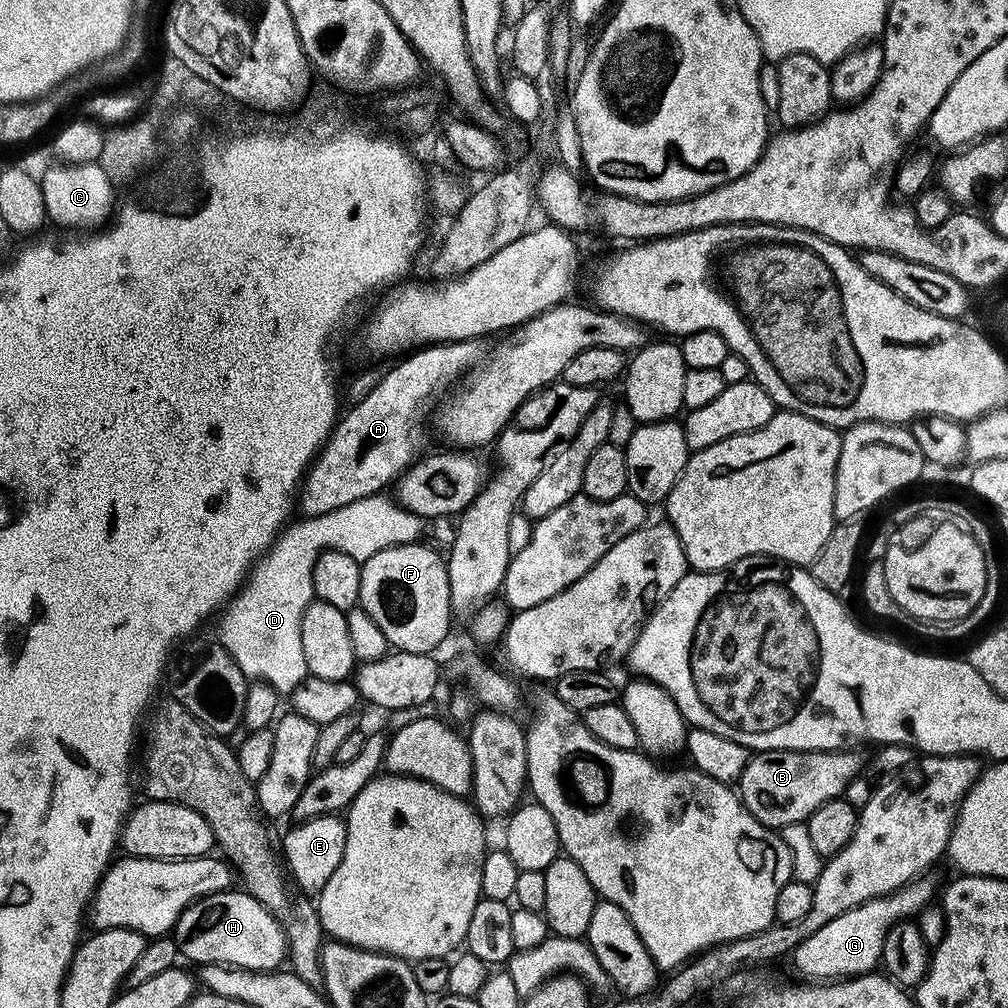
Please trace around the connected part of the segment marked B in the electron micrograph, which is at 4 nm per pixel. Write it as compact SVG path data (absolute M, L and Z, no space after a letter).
M852 750L835 752L756 752L749 755L748 764L738 781L738 795L745 810L760 824L773 830L783 830L791 824L804 824L828 800L843 797L845 788L861 771L860 760Z

